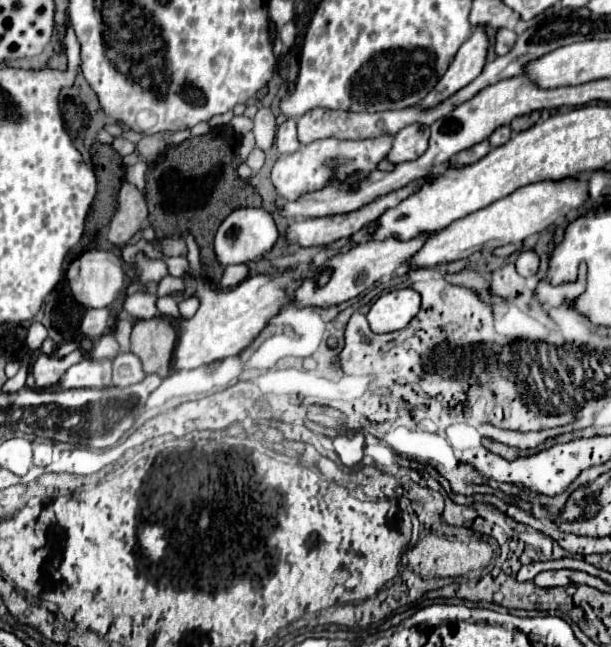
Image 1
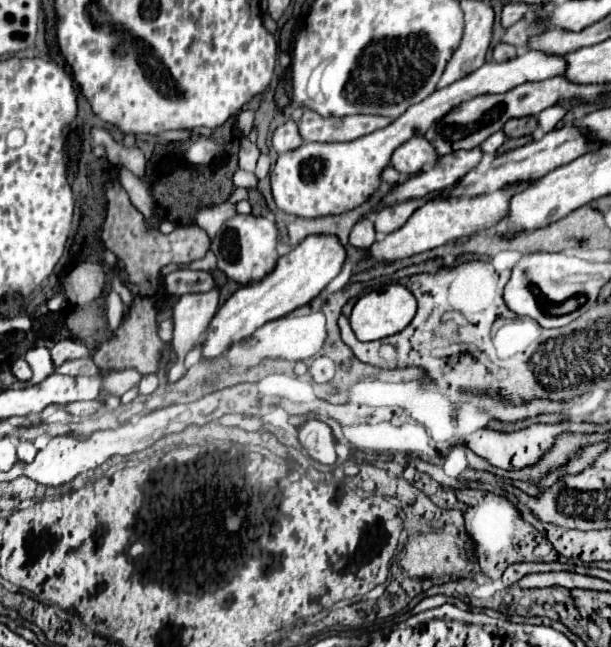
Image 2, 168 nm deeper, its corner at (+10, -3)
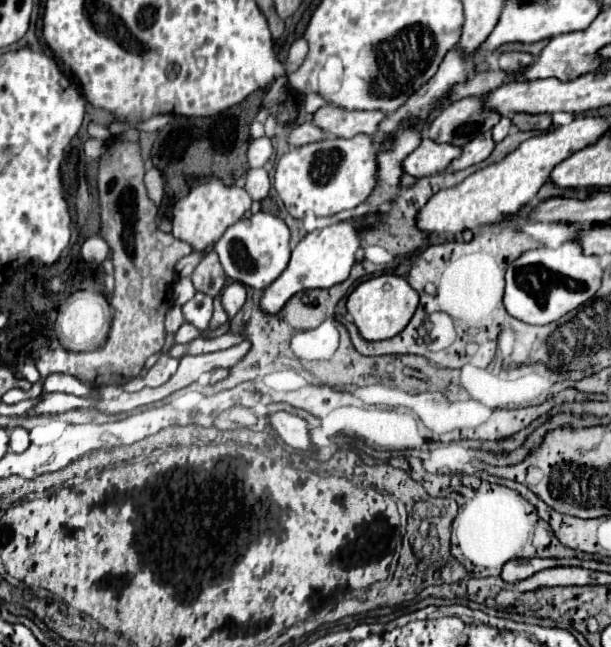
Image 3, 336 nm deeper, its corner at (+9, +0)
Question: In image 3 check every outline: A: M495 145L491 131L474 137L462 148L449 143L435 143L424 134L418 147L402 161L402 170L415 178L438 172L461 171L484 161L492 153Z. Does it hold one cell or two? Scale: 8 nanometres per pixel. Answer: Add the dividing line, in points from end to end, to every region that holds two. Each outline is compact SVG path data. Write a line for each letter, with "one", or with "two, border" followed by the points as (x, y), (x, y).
A: two, border (461, 148), (460, 154), (449, 163), (446, 170)

